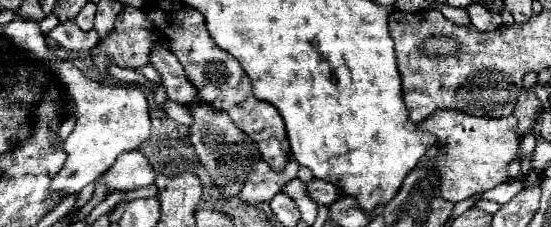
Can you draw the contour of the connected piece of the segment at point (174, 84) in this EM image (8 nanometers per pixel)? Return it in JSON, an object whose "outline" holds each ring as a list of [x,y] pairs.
{"outline":[[[155,45],[149,55],[149,61],[161,73],[163,87],[167,89],[167,95],[171,101],[177,101],[183,105],[203,101],[199,97],[199,91],[195,87],[191,87],[191,81],[187,79],[181,63],[169,49],[165,49],[163,45]]]}

